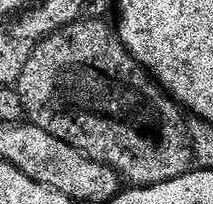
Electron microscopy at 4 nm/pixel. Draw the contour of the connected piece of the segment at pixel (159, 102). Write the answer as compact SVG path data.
M105 19L100 20L81 20L72 26L64 26L64 30L60 30L51 36L45 36L43 40L39 40L34 45L32 51L26 56L26 65L24 66L24 74L20 74L16 91L22 98L22 107L24 116L29 123L34 124L40 130L48 130L48 134L52 134L56 138L60 138L64 142L68 142L68 146L72 146L76 150L85 152L86 155L92 157L96 162L107 164L112 170L116 170L119 177L127 185L137 186L140 188L150 188L153 184L160 182L168 182L172 178L180 178L185 172L191 171L195 167L194 151L192 150L192 138L188 134L187 113L175 102L171 100L168 93L156 83L146 69L141 68L137 62L130 57L130 52L124 46L124 42L119 38L117 31L113 27L106 25Z

